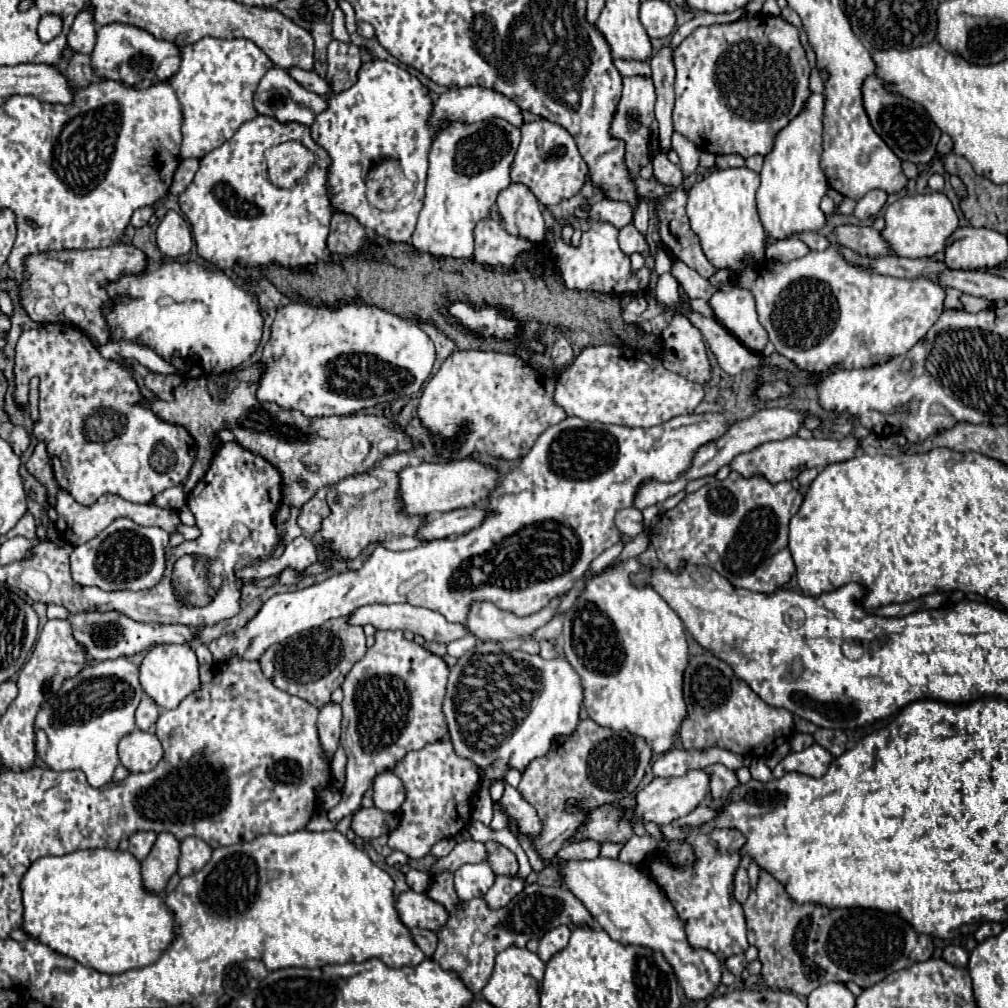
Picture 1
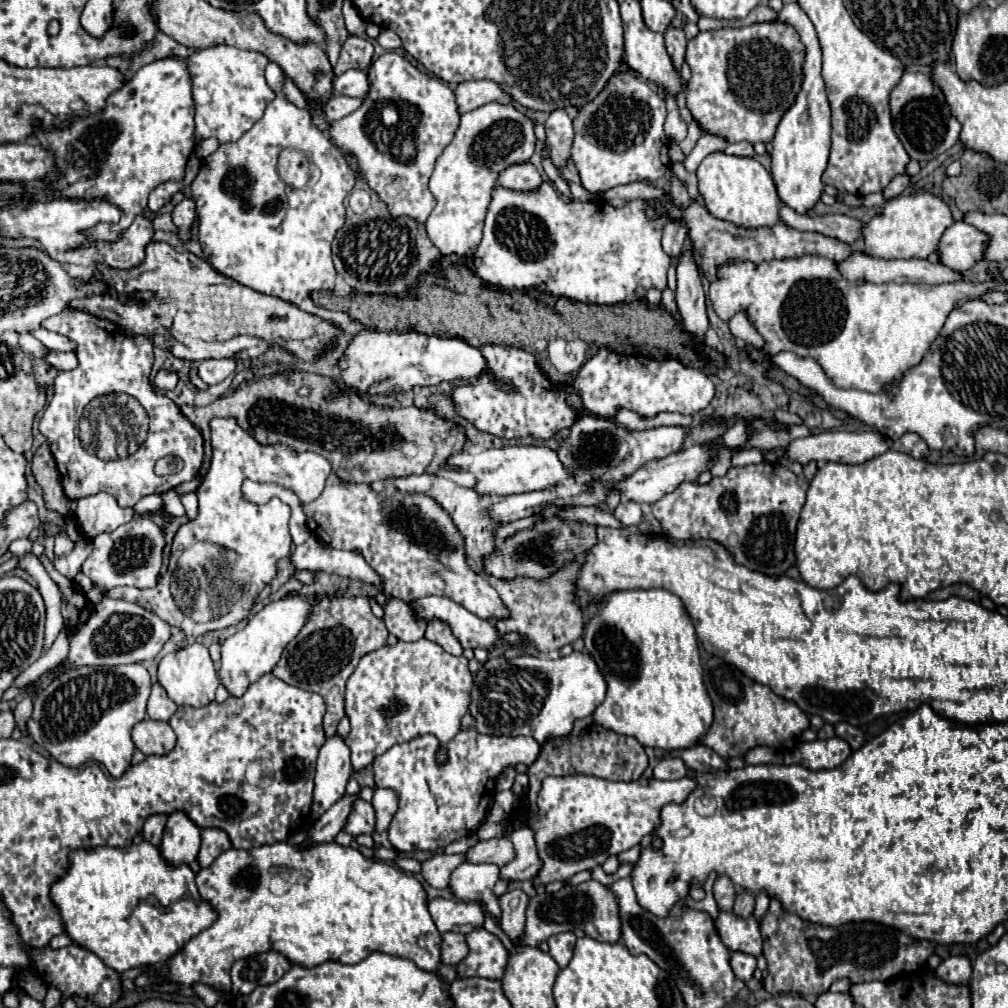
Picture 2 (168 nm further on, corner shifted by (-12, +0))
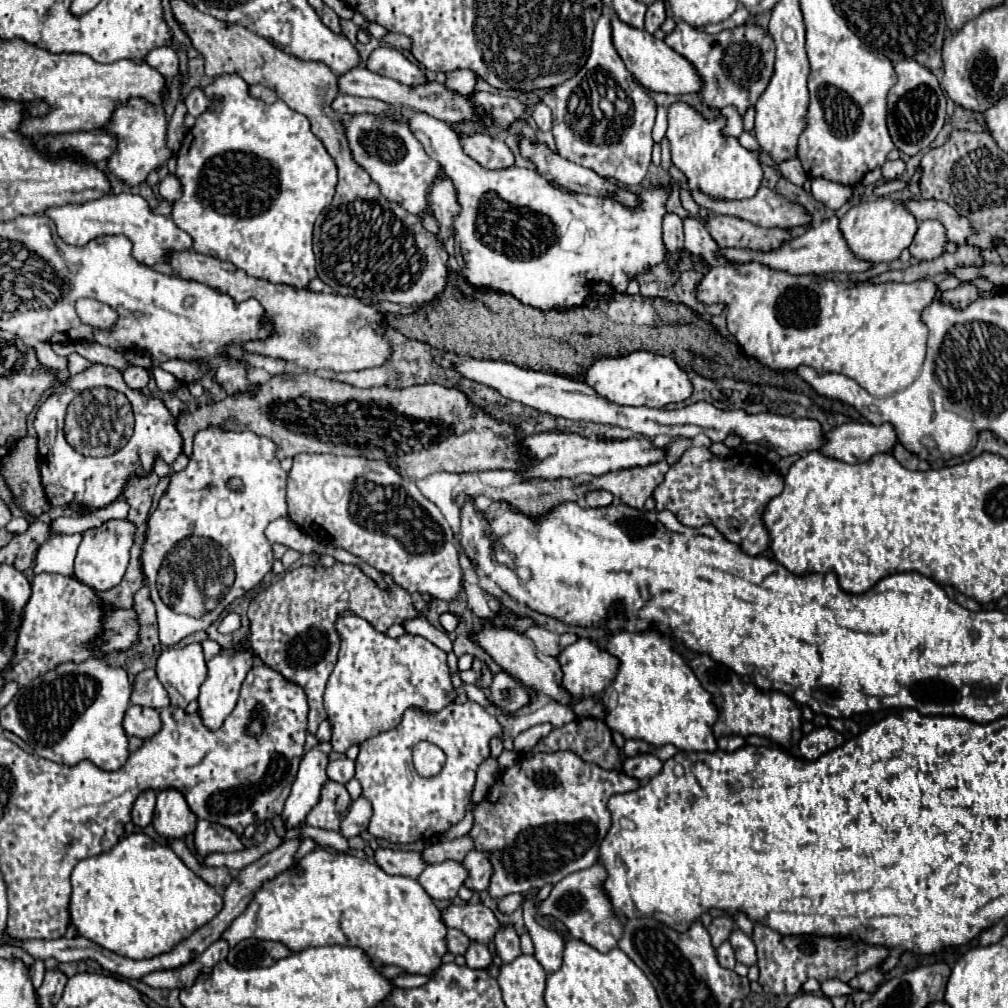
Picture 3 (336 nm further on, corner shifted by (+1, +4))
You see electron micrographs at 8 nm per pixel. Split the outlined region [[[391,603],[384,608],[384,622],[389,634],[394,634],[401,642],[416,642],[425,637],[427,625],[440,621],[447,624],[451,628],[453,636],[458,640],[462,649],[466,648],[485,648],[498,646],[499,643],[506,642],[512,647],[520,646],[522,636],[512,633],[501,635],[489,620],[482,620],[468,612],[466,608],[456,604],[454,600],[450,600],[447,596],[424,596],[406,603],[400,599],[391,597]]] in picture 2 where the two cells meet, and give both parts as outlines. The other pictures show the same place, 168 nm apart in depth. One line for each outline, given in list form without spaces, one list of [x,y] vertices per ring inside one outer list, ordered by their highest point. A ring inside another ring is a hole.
[[[424,596],[413,600],[409,603],[409,611],[413,612],[413,615],[418,620],[422,620],[425,624],[429,625],[435,623],[435,621],[440,621],[443,624],[447,624],[451,628],[453,636],[458,640],[462,649],[466,648],[485,648],[488,649],[491,646],[498,646],[499,643],[506,642],[512,647],[520,646],[522,636],[512,633],[501,635],[499,630],[497,630],[489,620],[482,620],[468,612],[466,608],[456,604],[454,600],[450,600],[447,596]]]
[[[391,597],[391,603],[384,608],[384,622],[389,634],[401,642],[416,642],[425,637],[427,624],[414,617],[409,603]]]

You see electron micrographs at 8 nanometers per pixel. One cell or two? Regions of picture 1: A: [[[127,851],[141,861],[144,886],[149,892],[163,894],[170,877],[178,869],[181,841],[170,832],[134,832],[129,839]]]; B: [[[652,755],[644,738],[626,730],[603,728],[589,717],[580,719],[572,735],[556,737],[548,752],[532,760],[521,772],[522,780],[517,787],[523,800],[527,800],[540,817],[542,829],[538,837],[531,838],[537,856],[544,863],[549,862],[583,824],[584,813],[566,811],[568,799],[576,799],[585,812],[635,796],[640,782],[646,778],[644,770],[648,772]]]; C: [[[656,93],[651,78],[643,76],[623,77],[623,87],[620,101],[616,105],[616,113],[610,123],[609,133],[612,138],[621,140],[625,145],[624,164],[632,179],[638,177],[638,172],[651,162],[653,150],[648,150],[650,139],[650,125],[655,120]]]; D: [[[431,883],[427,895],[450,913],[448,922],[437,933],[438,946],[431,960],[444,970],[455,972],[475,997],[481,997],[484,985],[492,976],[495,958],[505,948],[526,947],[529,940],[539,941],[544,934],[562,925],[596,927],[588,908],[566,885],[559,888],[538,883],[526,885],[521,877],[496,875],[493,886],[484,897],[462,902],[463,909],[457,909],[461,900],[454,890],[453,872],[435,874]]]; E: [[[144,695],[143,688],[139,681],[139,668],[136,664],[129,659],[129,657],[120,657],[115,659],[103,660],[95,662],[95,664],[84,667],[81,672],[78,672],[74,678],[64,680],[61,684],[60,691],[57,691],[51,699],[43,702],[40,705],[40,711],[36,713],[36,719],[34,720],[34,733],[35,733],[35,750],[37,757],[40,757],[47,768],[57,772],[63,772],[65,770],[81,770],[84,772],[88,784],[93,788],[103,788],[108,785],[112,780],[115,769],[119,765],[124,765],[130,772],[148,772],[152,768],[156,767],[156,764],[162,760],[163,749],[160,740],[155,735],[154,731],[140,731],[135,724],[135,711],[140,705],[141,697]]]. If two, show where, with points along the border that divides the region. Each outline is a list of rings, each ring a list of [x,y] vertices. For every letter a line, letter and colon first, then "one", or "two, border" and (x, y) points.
A: two, border (157, 835), (151, 848), (141, 861)
B: one
C: one
D: two, border (525, 884), (506, 905), (497, 909), (489, 907), (483, 897)
E: two, border (136, 727), (124, 735), (117, 743), (116, 751), (119, 764)

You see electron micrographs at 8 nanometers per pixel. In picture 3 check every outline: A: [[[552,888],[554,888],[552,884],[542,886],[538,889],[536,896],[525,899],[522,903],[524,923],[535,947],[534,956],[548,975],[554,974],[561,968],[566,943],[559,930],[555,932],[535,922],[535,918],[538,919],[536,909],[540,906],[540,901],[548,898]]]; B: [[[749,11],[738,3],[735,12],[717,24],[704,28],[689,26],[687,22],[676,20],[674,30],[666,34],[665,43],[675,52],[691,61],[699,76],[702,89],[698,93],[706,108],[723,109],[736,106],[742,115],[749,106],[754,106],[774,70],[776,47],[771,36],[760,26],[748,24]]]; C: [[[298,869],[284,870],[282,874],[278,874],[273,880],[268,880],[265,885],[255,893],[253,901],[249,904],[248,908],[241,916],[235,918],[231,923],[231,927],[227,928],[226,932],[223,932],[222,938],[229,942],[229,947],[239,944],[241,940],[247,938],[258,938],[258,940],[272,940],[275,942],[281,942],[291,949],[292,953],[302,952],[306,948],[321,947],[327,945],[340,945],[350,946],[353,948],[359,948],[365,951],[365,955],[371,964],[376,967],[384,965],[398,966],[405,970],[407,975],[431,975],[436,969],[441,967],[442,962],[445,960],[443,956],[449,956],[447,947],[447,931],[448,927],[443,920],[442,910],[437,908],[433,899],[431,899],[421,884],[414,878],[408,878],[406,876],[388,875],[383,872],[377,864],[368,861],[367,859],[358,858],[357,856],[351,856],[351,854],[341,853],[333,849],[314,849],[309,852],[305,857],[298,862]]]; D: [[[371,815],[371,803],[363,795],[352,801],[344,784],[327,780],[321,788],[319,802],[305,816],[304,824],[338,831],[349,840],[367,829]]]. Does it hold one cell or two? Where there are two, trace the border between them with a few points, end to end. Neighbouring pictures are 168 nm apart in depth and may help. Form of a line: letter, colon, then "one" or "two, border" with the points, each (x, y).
A: one
B: two, border (747, 24), (738, 25), (731, 29), (722, 29), (716, 33), (708, 33), (701, 29)
C: one
D: two, border (352, 801), (339, 821), (338, 831)

